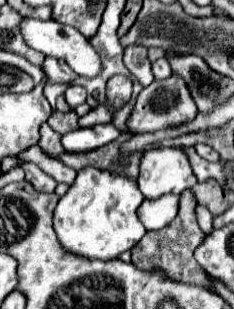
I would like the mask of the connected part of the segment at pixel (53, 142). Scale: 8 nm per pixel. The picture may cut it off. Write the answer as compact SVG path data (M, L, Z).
M48 123L42 125L42 131L40 131L40 133L42 133L42 137L40 137L40 143L38 143L38 145L40 145L48 155L60 154L62 150L64 151L61 144L61 135L58 135L56 131L52 131Z

